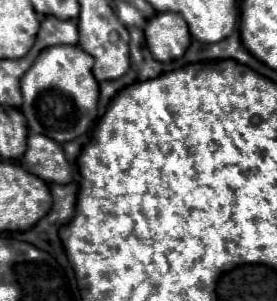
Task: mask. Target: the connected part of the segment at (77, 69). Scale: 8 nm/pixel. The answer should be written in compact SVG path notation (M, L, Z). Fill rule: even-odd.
M60 44L38 54L30 70L22 76L24 102L20 112L26 116L30 132L44 134L62 144L82 136L90 128L98 108L98 82L92 76L92 66L94 58L80 50L80 46Z

